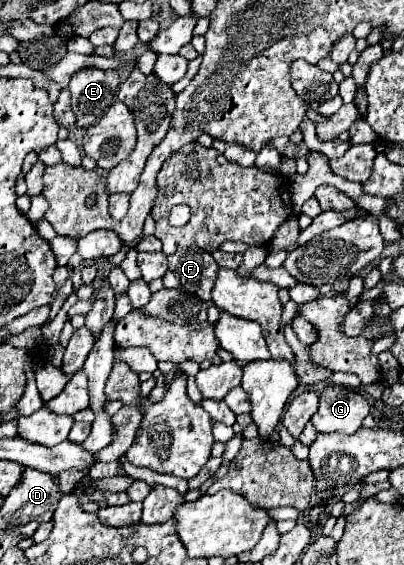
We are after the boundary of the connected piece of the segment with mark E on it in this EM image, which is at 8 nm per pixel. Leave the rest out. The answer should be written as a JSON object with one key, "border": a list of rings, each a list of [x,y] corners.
{"border":[[[82,67],[70,81],[72,111],[80,127],[94,125],[114,103],[120,85],[118,71]]]}

